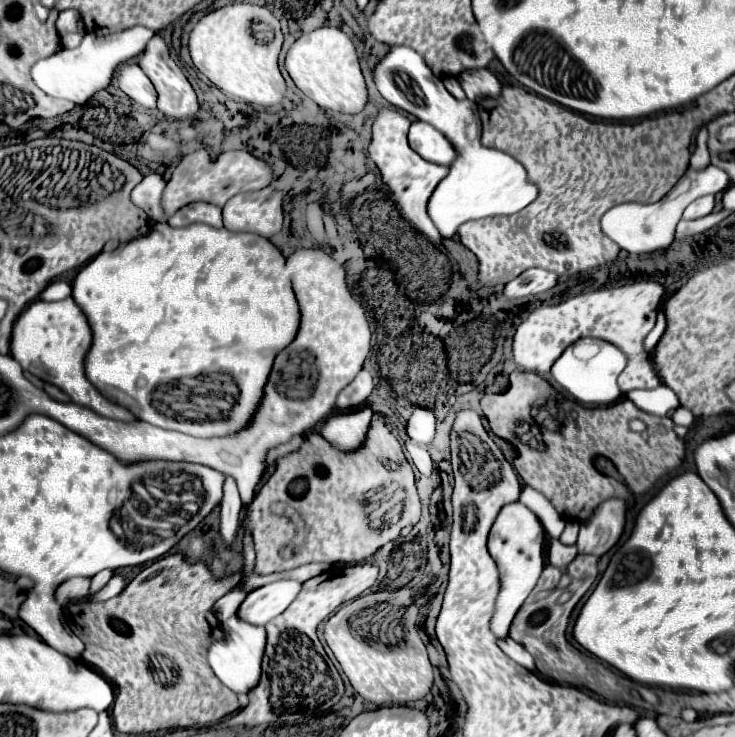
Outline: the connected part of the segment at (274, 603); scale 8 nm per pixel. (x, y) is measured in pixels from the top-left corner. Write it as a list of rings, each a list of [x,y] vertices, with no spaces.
[[[277,579],[255,591],[251,591],[241,603],[237,615],[251,625],[267,625],[281,611],[285,611],[295,595],[299,595],[301,583],[295,579]]]

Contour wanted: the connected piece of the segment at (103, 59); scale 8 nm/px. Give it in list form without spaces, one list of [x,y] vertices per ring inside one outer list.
[[[135,25],[129,27],[121,33],[113,33],[107,37],[97,37],[93,33],[87,33],[81,41],[79,47],[75,49],[67,49],[63,47],[61,51],[57,51],[51,57],[45,57],[41,61],[37,61],[31,69],[33,81],[49,95],[53,97],[61,97],[61,99],[69,99],[75,105],[83,105],[87,103],[97,91],[105,89],[111,83],[111,77],[117,69],[117,65],[137,57],[139,53],[143,53],[147,41],[153,37],[155,33],[147,27]]]

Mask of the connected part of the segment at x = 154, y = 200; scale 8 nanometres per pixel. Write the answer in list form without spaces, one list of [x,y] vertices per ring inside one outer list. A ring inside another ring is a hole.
[[[159,173],[147,175],[131,193],[131,201],[141,207],[151,219],[163,217],[161,211],[161,193],[165,189],[165,181]]]

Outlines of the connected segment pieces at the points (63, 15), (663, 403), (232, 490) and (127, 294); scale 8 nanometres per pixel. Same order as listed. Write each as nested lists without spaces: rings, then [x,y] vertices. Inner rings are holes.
[[[65,9],[65,11],[59,13],[57,29],[59,29],[61,35],[67,35],[67,33],[85,33],[85,27],[81,25],[79,13],[75,9]]]
[[[659,385],[655,389],[633,389],[625,393],[625,399],[633,401],[641,411],[657,417],[665,417],[669,411],[679,407],[675,391],[667,385]]]
[[[225,475],[221,513],[223,513],[223,541],[225,541],[225,547],[231,547],[239,525],[239,515],[241,515],[239,493],[235,487],[235,479],[231,479],[231,475]]]
[[[155,223],[153,227],[151,227],[151,231],[147,233],[147,235],[143,235],[143,237],[135,237],[135,239],[131,239],[131,241],[127,241],[127,243],[121,243],[115,251],[101,251],[91,263],[87,263],[85,265],[85,269],[81,269],[79,271],[79,275],[75,277],[75,281],[73,281],[73,297],[75,297],[75,301],[79,303],[79,307],[83,309],[83,313],[87,315],[87,319],[89,319],[89,323],[91,323],[91,329],[93,329],[93,345],[91,345],[91,351],[87,353],[87,377],[89,377],[89,381],[91,383],[95,383],[95,387],[105,395],[105,397],[109,397],[111,401],[117,401],[117,389],[119,389],[119,399],[121,401],[117,401],[117,403],[121,403],[123,407],[127,407],[127,409],[131,409],[141,421],[145,421],[145,423],[151,423],[151,425],[157,425],[157,427],[161,427],[161,429],[171,429],[171,431],[179,431],[179,433],[185,433],[185,435],[191,435],[191,437],[203,437],[203,439],[209,439],[209,437],[231,437],[231,435],[237,435],[237,433],[241,433],[243,429],[247,429],[249,425],[251,425],[251,419],[255,417],[255,411],[259,409],[259,403],[263,401],[263,387],[267,385],[267,375],[271,375],[271,363],[275,361],[275,355],[279,355],[279,351],[283,351],[283,347],[287,347],[287,343],[291,343],[291,339],[295,339],[295,331],[299,331],[299,303],[297,303],[297,299],[295,299],[295,293],[293,293],[293,287],[291,287],[291,277],[283,271],[285,269],[285,255],[281,253],[281,249],[277,249],[269,239],[263,239],[261,235],[251,235],[251,233],[247,233],[247,231],[227,231],[225,227],[221,227],[221,229],[217,229],[217,227],[207,227],[205,223],[193,223],[191,227],[171,227],[171,225],[167,225],[167,223]],[[201,373],[227,373],[227,375],[231,375],[233,379],[227,379],[227,375],[215,375],[215,379],[191,379],[191,377],[197,377],[197,375],[201,375]],[[235,383],[237,383],[237,387],[239,387],[239,395],[237,395],[237,399],[233,399],[233,393],[235,393]]]

